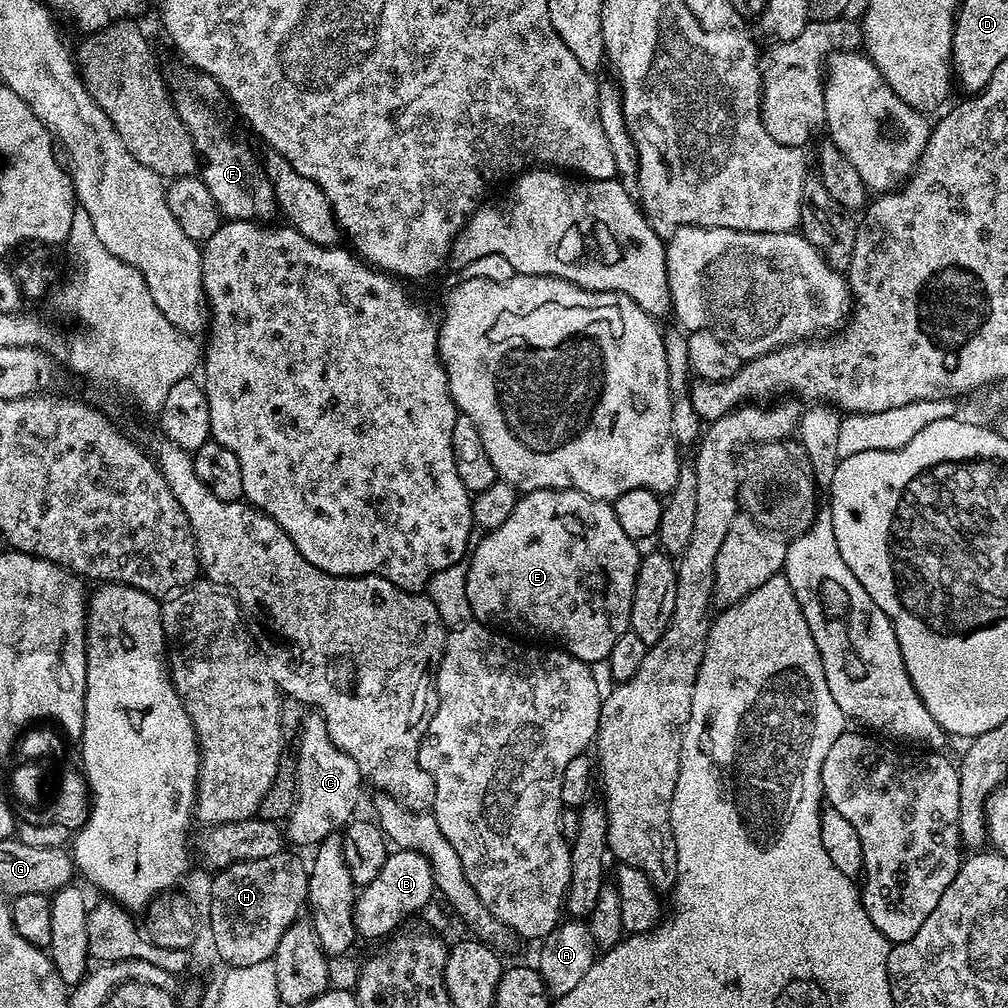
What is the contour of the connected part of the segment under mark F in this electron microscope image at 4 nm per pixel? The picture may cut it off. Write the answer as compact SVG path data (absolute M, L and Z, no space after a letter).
M187 70L180 72L173 80L170 80L170 95L173 104L176 105L176 113L182 118L182 122L192 135L192 141L196 147L199 159L202 161L202 179L205 186L210 190L214 202L218 206L221 217L228 220L255 220L257 222L268 222L273 215L277 215L276 195L267 175L262 171L261 161L252 153L252 148L244 140L228 133L222 117L216 113L215 104L222 100L220 83L213 76L207 76L199 70Z

